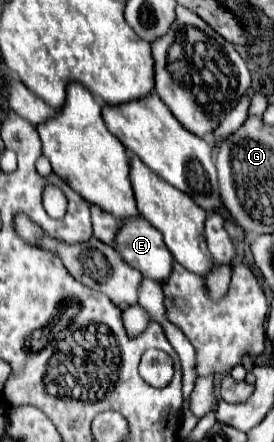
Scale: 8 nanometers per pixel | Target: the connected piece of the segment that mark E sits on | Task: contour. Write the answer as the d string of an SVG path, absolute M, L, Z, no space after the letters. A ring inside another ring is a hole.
M142 216L136 220L120 220L116 232L116 250L122 260L140 270L142 276L164 282L172 270L172 254L166 248L162 234Z

